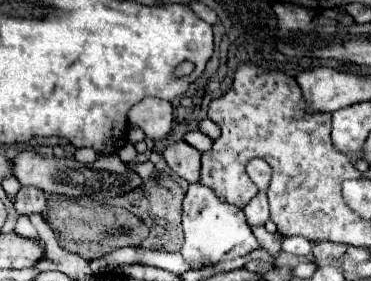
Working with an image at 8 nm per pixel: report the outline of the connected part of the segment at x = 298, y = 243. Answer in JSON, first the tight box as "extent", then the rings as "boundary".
{"extent":[282,237,312,257],"boundary":[[[284,237],[282,239],[282,251],[300,255],[300,257],[312,257],[312,243],[304,237]]]}

